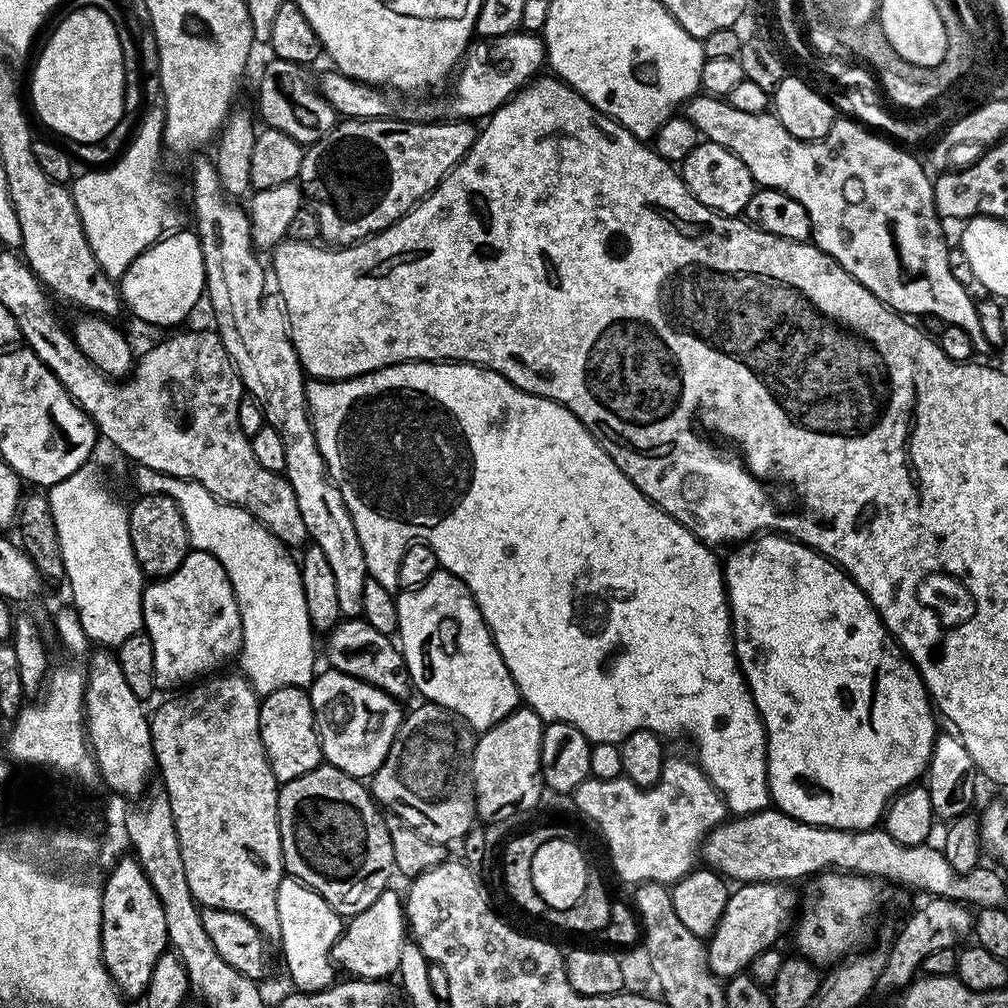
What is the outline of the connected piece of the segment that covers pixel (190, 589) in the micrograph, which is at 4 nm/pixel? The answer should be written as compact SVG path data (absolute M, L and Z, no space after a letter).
M189 551L174 574L153 579L142 594L142 614L143 631L154 642L154 670L161 689L176 688L183 680L196 682L223 669L220 667L244 647L232 583L222 562L208 552Z

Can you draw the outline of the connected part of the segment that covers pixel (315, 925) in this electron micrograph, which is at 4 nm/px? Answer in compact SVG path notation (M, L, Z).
M285 878L278 886L278 926L278 947L284 951L284 964L295 987L301 992L320 992L329 988L338 976L332 963L332 947L344 931L345 921L315 890L299 880Z

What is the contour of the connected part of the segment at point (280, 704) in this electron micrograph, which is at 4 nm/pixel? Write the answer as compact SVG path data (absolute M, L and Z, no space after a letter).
M304 688L274 690L260 700L260 733L264 753L277 782L302 778L322 763L320 734L316 730L316 715L311 695Z

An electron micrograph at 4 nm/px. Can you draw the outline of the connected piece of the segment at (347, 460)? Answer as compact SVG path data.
M409 362L407 364L393 364L390 368L380 368L377 372L367 372L361 376L355 376L349 380L318 380L313 379L306 388L308 394L308 417L312 419L312 429L314 438L318 442L318 450L324 459L324 465L328 468L328 477L336 485L336 489L342 494L346 510L350 510L350 518L354 518L354 530L358 530L360 541L362 542L362 554L366 554L366 566L371 579L378 582L378 586L386 586L392 590L397 587L398 566L402 562L402 554L408 549L408 545L413 542L429 544L436 555L437 565L443 571L457 576L472 591L474 602L486 622L486 626L492 631L494 642L498 646L498 654L502 654L502 662L506 662L506 670L514 678L514 682L520 691L520 699L527 707L532 708L545 722L555 722L557 724L569 724L578 730L590 742L598 744L619 744L621 740L627 738L634 730L650 730L657 734L664 732L685 732L690 739L696 743L695 759L704 770L704 775L715 788L721 792L728 811L733 817L752 815L755 812L767 809L770 804L770 793L768 790L768 738L764 735L764 723L760 717L756 704L752 701L752 695L748 689L748 684L744 680L744 674L740 670L740 664L736 660L736 651L732 645L732 615L728 613L728 593L724 590L724 570L721 561L716 561L716 556L711 547L699 540L685 524L677 522L670 514L666 514L602 450L595 438L586 430L586 426L566 406L562 406L553 400L547 400L541 396L535 396L529 392L522 391L518 386L514 386L502 374L498 374L492 368L482 368L479 364L465 364L463 362Z

